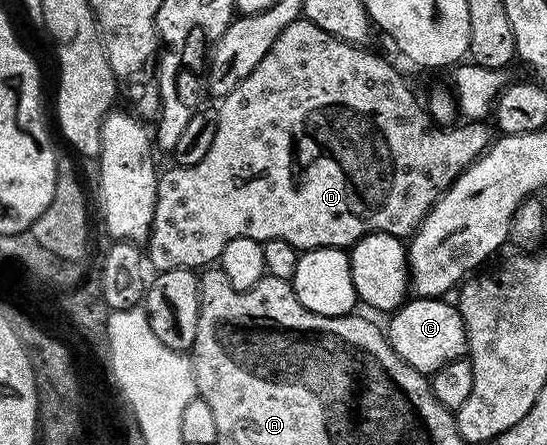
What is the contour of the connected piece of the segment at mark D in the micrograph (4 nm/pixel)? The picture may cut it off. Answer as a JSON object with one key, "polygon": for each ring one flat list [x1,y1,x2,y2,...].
{"polygon":[[304,18,291,22,267,54,263,54,263,62,235,86,227,95,220,97,216,105,217,121,219,127,215,129,215,139,211,150,203,162,199,162,190,168,179,168,169,166,169,169,160,173,157,181,157,197,155,198,155,214,153,225,149,231,147,241,147,260,154,273,175,270,176,268,191,268,194,270,204,269,214,262,220,261,223,254,223,246,231,242,231,238,255,238,259,241,282,240,291,242,299,250,311,248,343,248,350,249,358,244,367,234,376,232,389,232,392,236,402,238,412,237,426,214,433,209,433,204,440,198,442,192,446,192,455,181,462,170,468,168,485,153,491,143,489,136,490,125,485,122,461,122,456,126,442,126,436,124,429,117,426,105,417,101,415,93,409,89,409,84,384,60,376,56,365,46,348,44,346,40,335,38,327,34,327,30,319,30,317,24]]}

